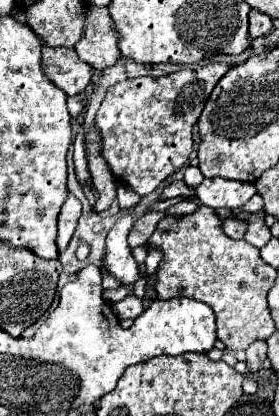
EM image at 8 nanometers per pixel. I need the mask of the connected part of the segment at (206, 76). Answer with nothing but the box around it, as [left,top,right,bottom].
[95,63,227,195]

